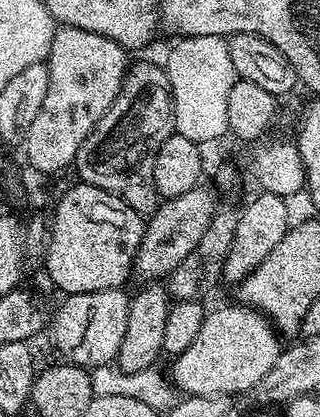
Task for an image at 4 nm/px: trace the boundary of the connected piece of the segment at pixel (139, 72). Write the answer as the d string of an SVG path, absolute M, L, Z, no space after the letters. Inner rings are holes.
M132 63L127 69L127 76L123 80L123 85L119 91L119 97L113 102L113 106L109 106L109 110L101 118L101 122L97 122L97 126L89 134L89 138L85 138L85 142L81 142L81 150L77 150L75 155L75 163L73 165L74 171L79 171L78 179L84 184L92 184L98 188L105 189L106 192L111 192L117 198L121 198L126 204L128 204L133 210L137 210L139 215L144 218L150 218L155 209L159 207L161 203L161 197L159 191L155 189L155 183L153 182L153 158L155 152L161 146L161 142L165 142L165 138L176 135L175 130L175 100L171 97L171 87L169 86L169 78L167 77L166 67L160 66L159 68L155 64L135 64Z

